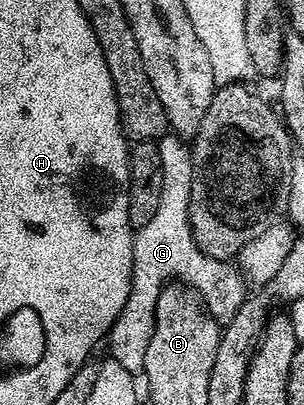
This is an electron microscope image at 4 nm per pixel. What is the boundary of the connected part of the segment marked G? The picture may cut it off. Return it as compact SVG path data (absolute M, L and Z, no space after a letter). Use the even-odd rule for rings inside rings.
M165 144L159 146L163 193L160 194L159 206L152 219L134 234L132 287L128 302L124 303L108 334L111 360L135 375L141 374L144 367L149 340L155 330L155 309L159 295L171 281L181 281L187 288L193 289L206 313L222 327L232 321L248 296L248 285L239 266L231 260L205 256L195 243L190 225L193 152L189 146L181 149L178 145Z

